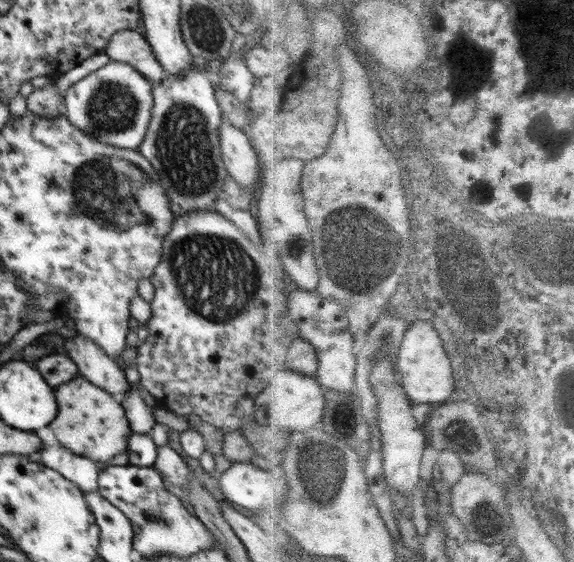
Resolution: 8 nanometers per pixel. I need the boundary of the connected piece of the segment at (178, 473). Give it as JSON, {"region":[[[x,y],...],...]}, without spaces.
{"region":[[[168,444],[158,446],[154,468],[161,472],[163,482],[168,482],[170,486],[178,486],[183,491],[187,488],[191,470]]]}

